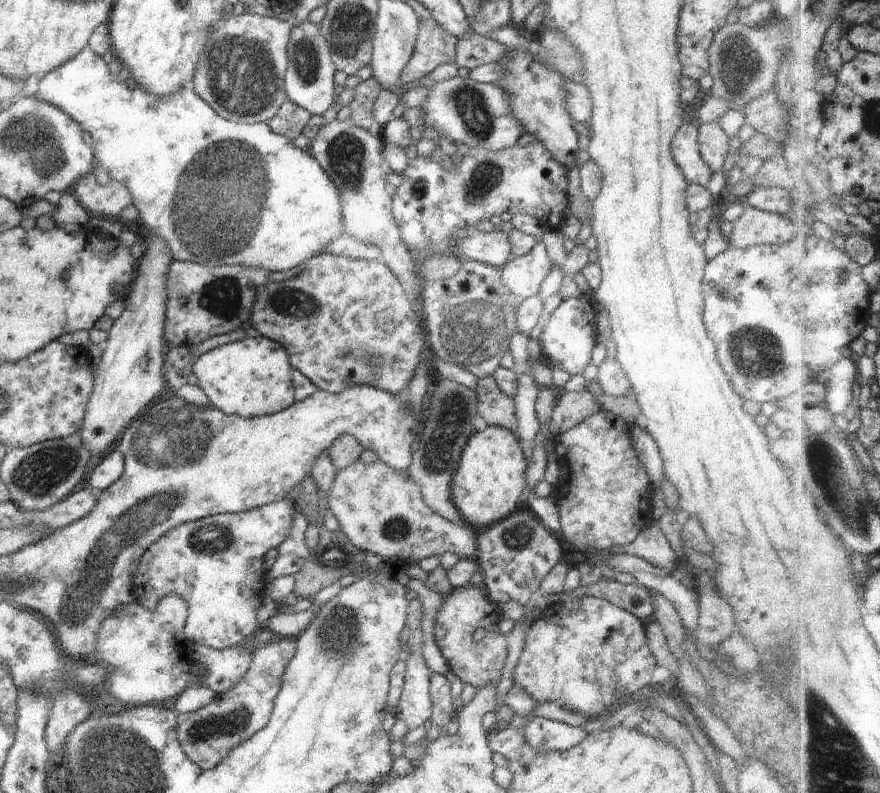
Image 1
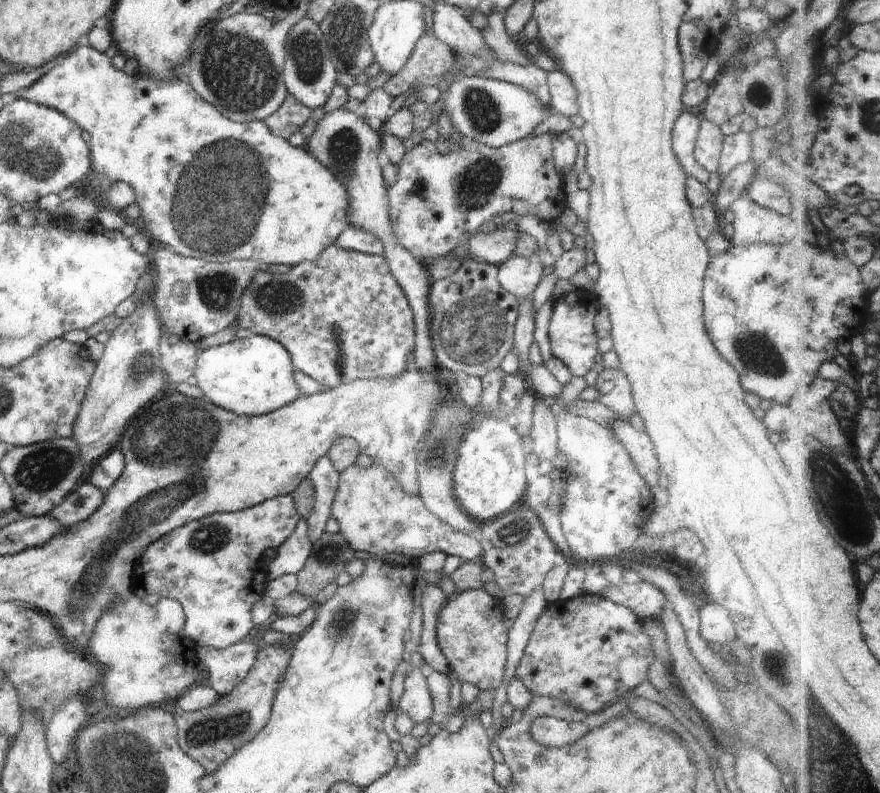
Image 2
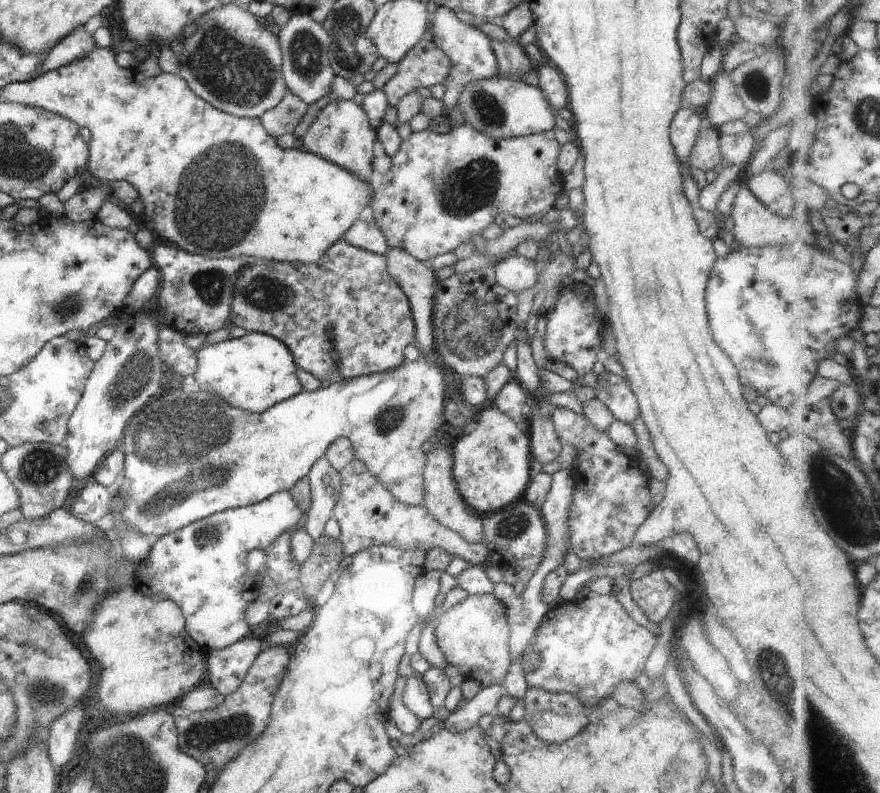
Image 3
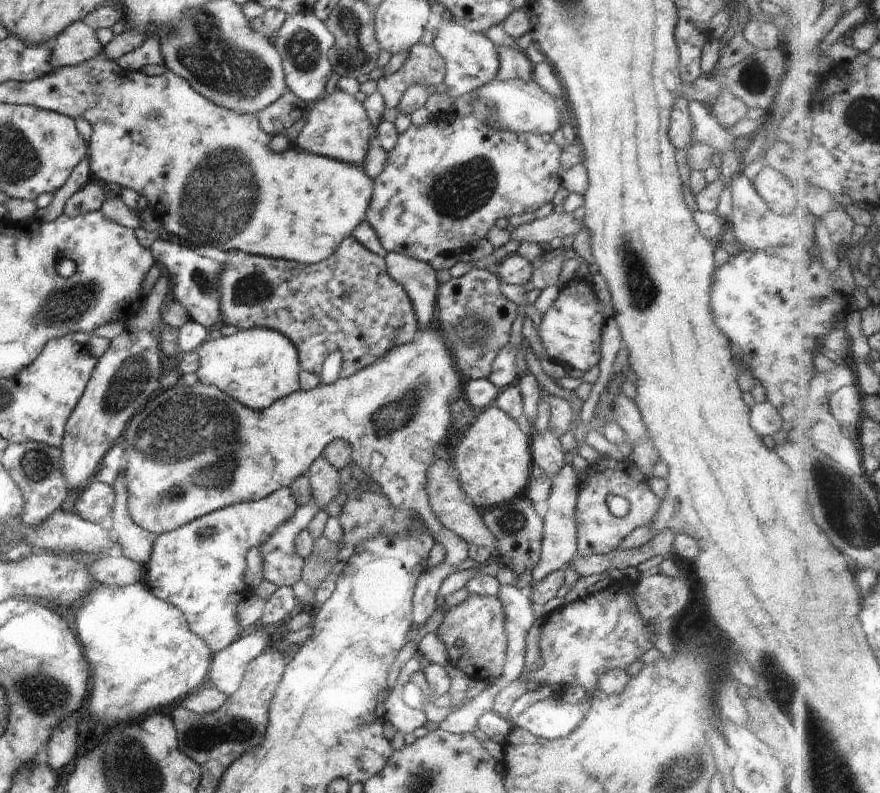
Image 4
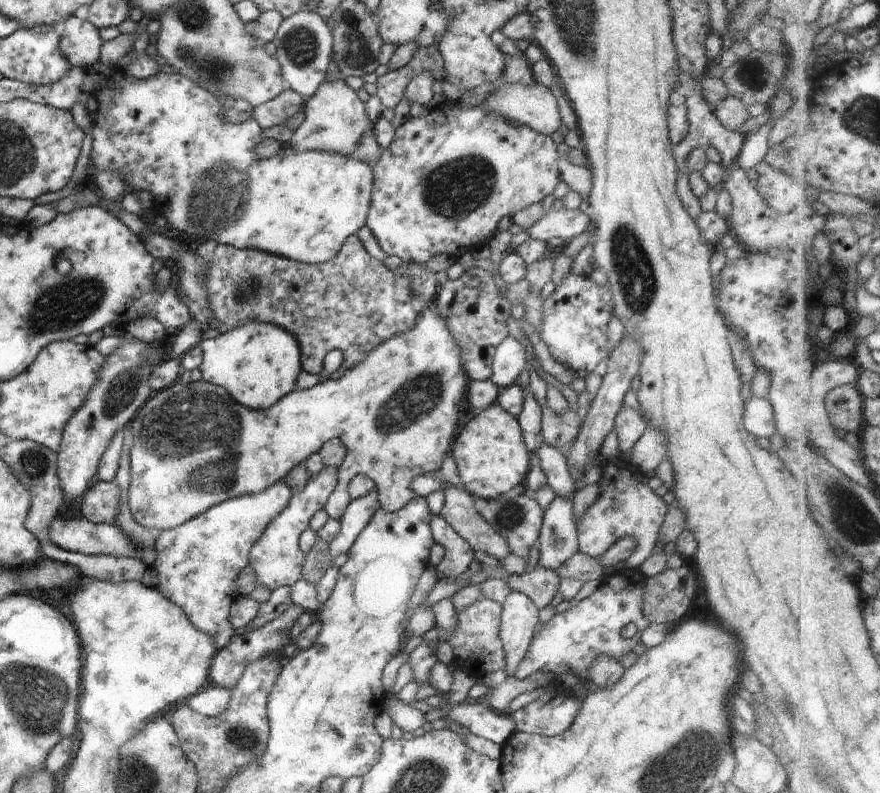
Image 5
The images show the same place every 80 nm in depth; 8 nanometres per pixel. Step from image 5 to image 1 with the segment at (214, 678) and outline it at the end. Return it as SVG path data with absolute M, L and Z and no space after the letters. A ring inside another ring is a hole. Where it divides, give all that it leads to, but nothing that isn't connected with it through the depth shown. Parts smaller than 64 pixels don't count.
M250 644L228 647L220 652L204 645L190 646L193 659L205 666L201 678L204 685L217 694L234 688L244 678L253 657L252 649Z

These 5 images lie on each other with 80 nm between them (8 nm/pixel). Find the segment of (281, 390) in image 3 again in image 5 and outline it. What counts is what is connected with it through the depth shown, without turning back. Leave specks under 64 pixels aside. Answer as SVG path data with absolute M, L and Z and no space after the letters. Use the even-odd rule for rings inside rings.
M250 321L213 339L201 340L199 345L203 380L225 388L245 407L266 410L295 390L302 369L300 345L282 327Z

